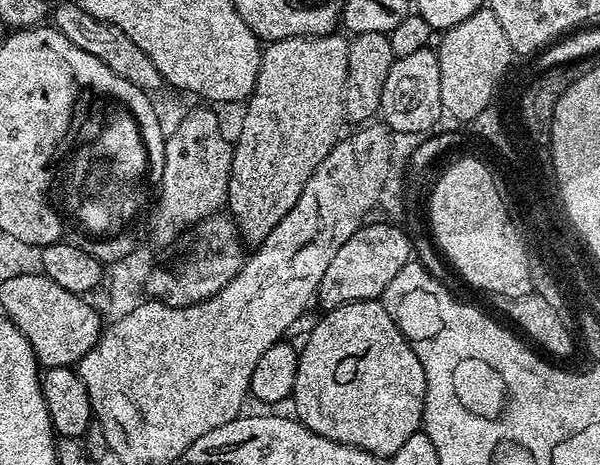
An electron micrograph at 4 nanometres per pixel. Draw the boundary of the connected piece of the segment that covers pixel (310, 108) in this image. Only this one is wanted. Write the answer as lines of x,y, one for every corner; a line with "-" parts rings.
346,35
294,36
284,40
272,40
263,48
257,82
245,101
247,109
239,124
239,137
231,152
231,173
227,179
225,208
233,217
244,245
258,246
271,231
297,206
297,198
305,190
305,182
313,178
313,170
325,162
325,158
341,139
344,131
345,82
349,74
349,40

